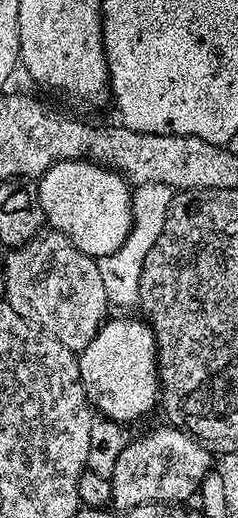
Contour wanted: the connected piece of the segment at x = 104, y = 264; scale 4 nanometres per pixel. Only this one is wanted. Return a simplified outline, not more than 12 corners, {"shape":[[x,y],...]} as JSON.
{"shape":[[174,190],[133,191],[132,228],[97,259],[113,307],[139,303],[142,266],[161,236]]}

